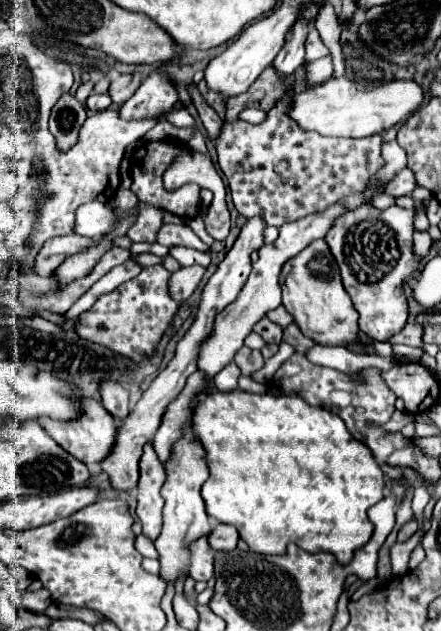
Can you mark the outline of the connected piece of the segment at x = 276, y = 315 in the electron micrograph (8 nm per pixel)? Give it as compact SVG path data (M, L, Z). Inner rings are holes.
M279 305L277 309L273 309L273 311L269 311L267 313L267 317L273 321L273 323L277 323L281 329L287 329L291 323L293 323L293 317L285 311L285 307L283 305Z

